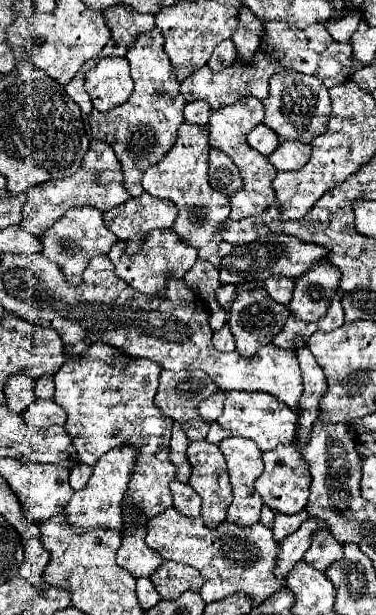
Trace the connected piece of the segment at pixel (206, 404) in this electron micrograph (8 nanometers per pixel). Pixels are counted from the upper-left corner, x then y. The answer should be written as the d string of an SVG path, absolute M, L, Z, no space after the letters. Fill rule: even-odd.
M218 389L214 395L210 395L208 399L204 399L198 405L198 413L202 415L204 421L212 423L212 421L216 421L222 415L222 401L224 401L224 397L226 397L226 391Z

